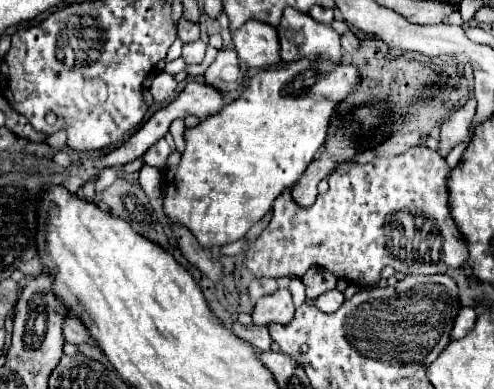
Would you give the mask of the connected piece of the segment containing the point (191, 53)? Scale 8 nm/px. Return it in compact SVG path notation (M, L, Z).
M202 40L184 44L182 48L182 58L186 60L186 64L200 64L204 60L204 52L206 52L206 44Z

